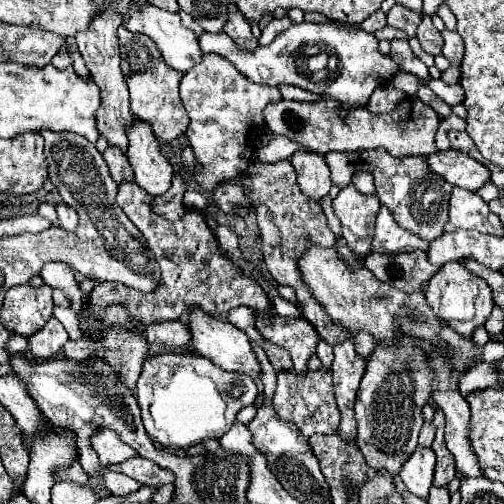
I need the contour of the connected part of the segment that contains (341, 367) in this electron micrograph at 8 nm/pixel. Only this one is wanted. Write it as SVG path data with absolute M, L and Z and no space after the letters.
M346 339L334 345L334 361L330 369L332 369L334 397L342 413L338 435L342 441L354 441L358 431L358 425L354 419L354 403L356 403L356 391L358 391L360 379L366 371L366 363L354 351L352 339Z

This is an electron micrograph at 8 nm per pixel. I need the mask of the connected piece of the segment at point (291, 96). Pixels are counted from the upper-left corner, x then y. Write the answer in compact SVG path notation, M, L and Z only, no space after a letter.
M280 85L278 89L280 89L280 93L282 93L282 99L308 101L308 103L320 101L318 95L314 95L314 93L310 93L310 91L304 91L304 89L298 89L298 87L294 87L294 85Z

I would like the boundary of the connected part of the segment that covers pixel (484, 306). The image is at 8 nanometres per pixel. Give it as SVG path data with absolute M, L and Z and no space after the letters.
M458 263L444 265L430 279L426 289L426 299L428 299L428 305L444 323L448 323L452 329L456 329L464 337L472 337L472 331L478 325L484 325L486 317L490 317L490 311L494 307L492 293L490 293L490 287L486 287L486 281L470 273L464 265L458 265Z

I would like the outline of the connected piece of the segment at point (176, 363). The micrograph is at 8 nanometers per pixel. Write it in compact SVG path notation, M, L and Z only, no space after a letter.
M162 353L158 357L148 357L136 385L136 399L142 409L142 423L146 433L160 441L162 447L174 449L190 449L200 441L220 439L232 427L236 413L242 407L254 403L254 395L256 387L252 377L244 377L242 373L228 373L216 367L210 359L196 353Z

